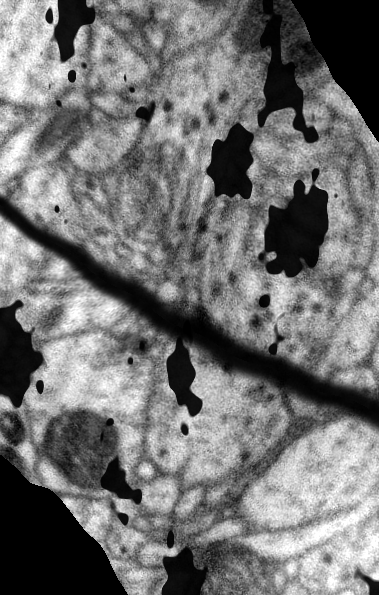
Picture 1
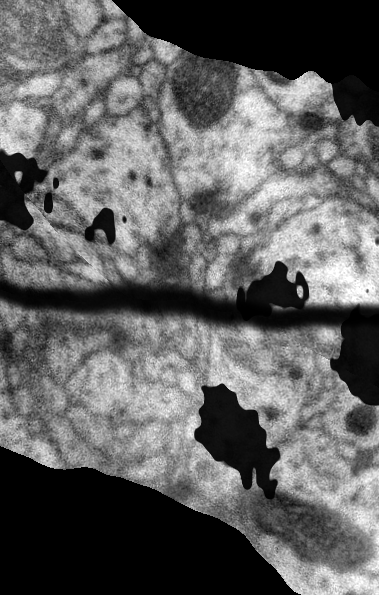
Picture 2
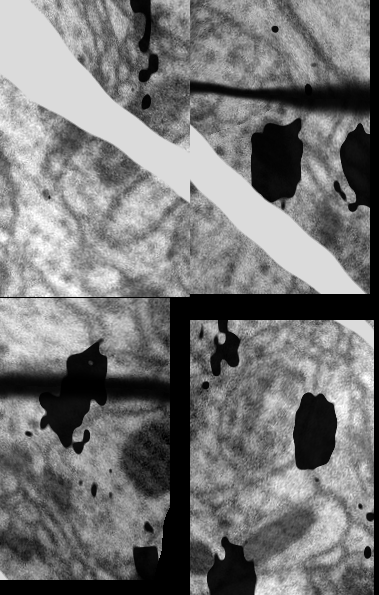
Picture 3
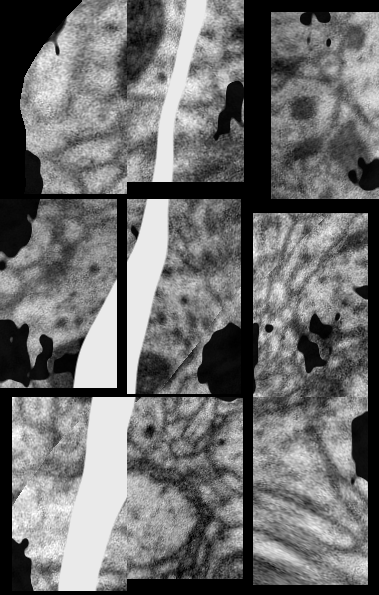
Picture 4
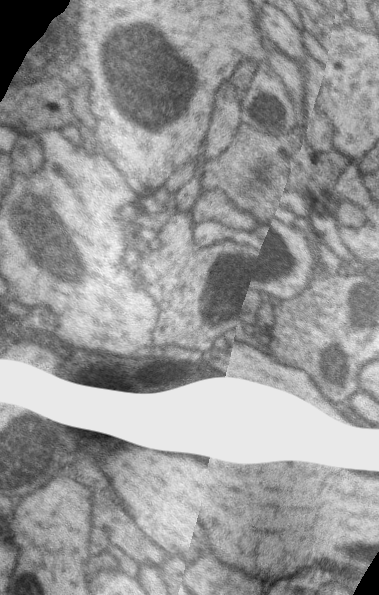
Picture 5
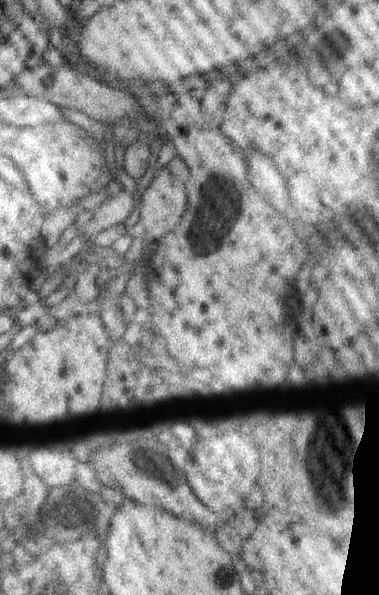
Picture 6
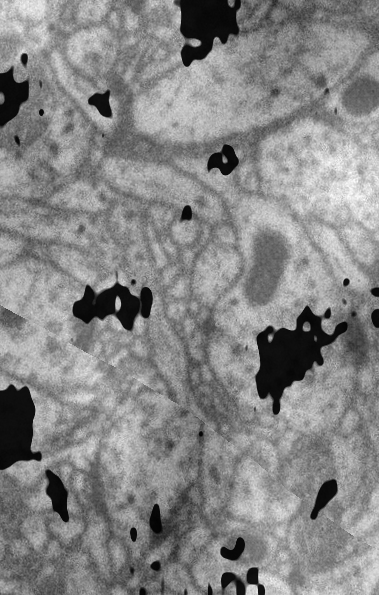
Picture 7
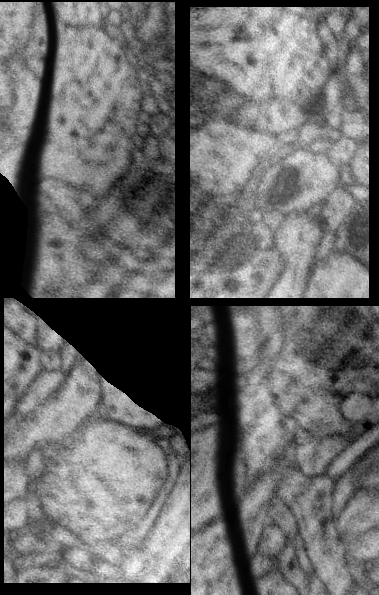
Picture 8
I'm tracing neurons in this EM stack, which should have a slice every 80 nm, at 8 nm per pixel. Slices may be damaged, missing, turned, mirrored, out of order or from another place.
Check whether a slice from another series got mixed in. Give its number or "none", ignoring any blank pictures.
5

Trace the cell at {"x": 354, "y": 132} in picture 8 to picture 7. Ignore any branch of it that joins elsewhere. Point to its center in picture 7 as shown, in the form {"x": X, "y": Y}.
{"x": 147, "y": 461}

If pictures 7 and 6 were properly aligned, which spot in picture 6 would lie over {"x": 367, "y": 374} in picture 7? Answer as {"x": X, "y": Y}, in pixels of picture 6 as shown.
{"x": 305, "y": 351}

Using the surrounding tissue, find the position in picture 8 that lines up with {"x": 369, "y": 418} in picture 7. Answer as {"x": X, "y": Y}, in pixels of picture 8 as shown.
{"x": 49, "y": 203}

